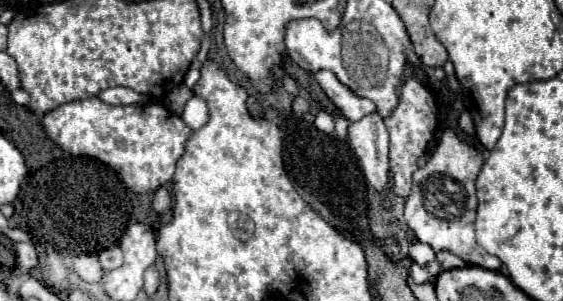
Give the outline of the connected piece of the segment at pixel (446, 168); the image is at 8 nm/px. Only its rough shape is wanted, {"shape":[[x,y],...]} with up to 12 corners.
{"shape":[[451,127],[413,173],[405,221],[421,243],[499,271],[475,241],[483,155]]}

